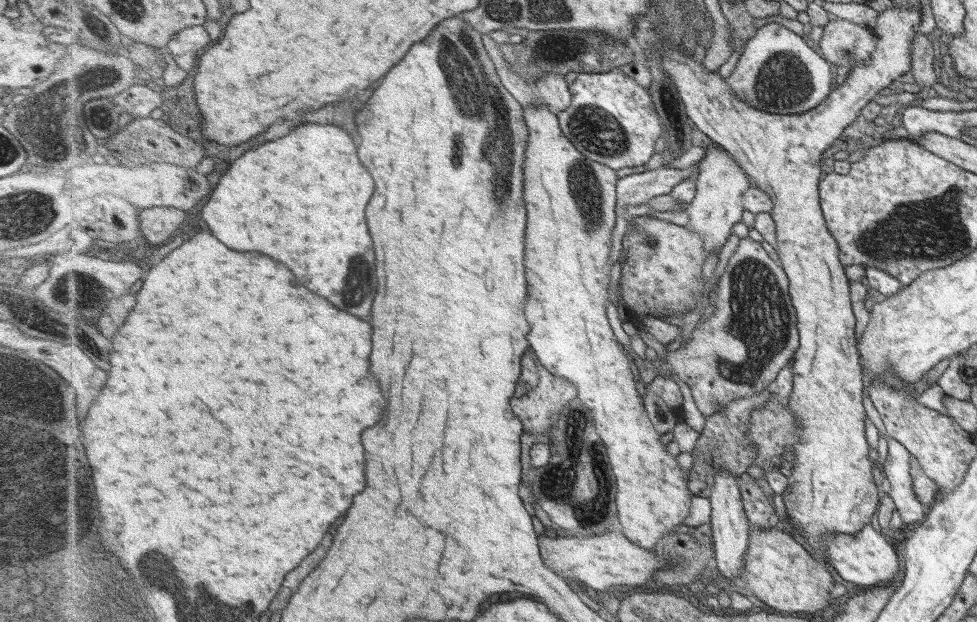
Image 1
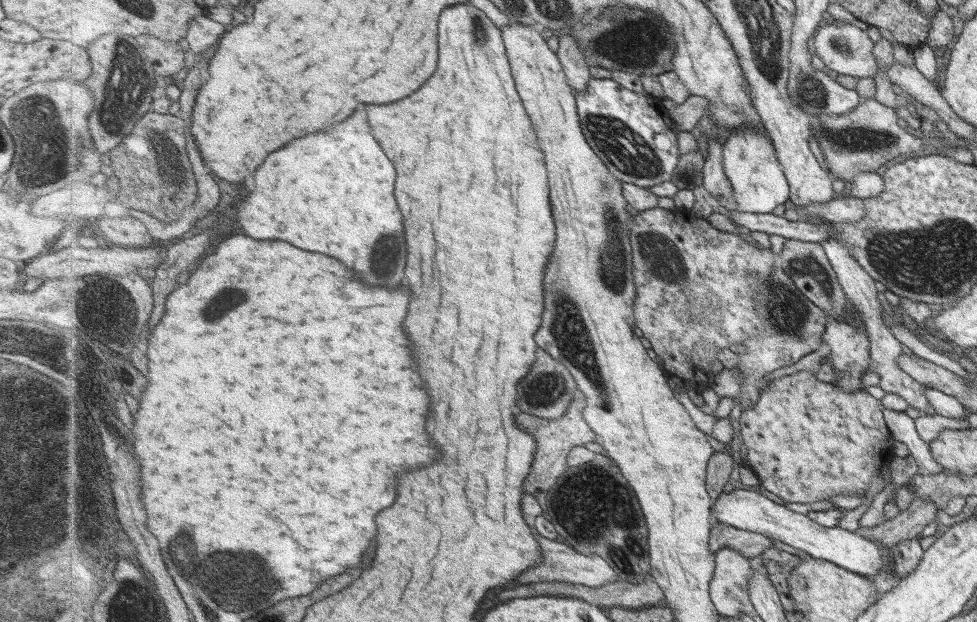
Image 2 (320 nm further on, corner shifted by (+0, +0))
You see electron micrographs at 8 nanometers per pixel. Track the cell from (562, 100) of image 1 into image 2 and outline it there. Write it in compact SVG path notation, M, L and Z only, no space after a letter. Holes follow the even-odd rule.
M563 35L559 38L557 52L562 59L570 85L574 87L575 92L583 92L593 76L591 76L590 64L580 47L578 38L572 35Z

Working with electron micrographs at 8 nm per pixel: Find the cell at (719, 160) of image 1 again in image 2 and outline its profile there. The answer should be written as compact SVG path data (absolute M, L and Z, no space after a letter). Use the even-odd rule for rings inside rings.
M753 127L739 128L731 132L727 141L724 143L724 165L726 175L731 181L731 194L735 200L735 210L753 214L771 213L775 206L783 204L787 198L790 198L790 185L786 181L785 172L781 169L778 162L777 152L774 150L773 142L770 140L772 131L759 127L755 132Z

